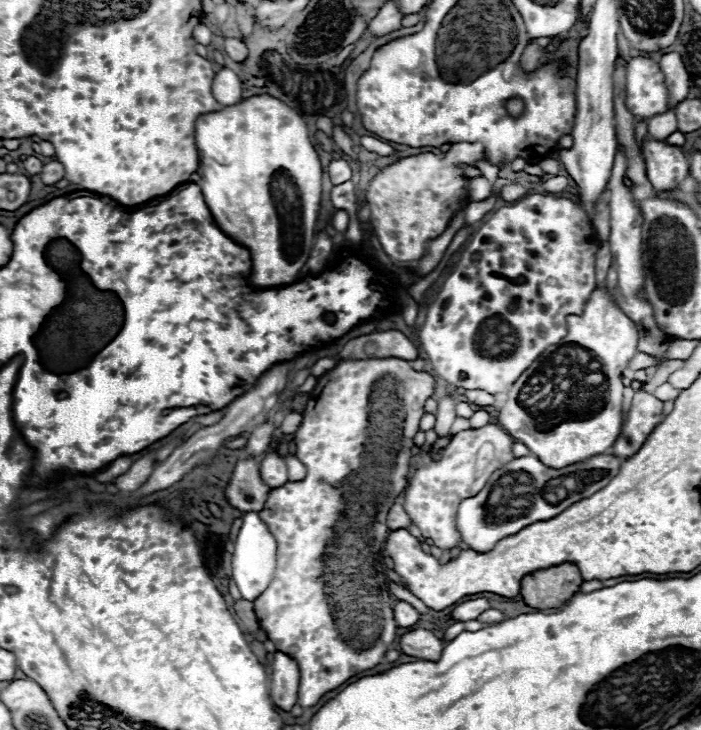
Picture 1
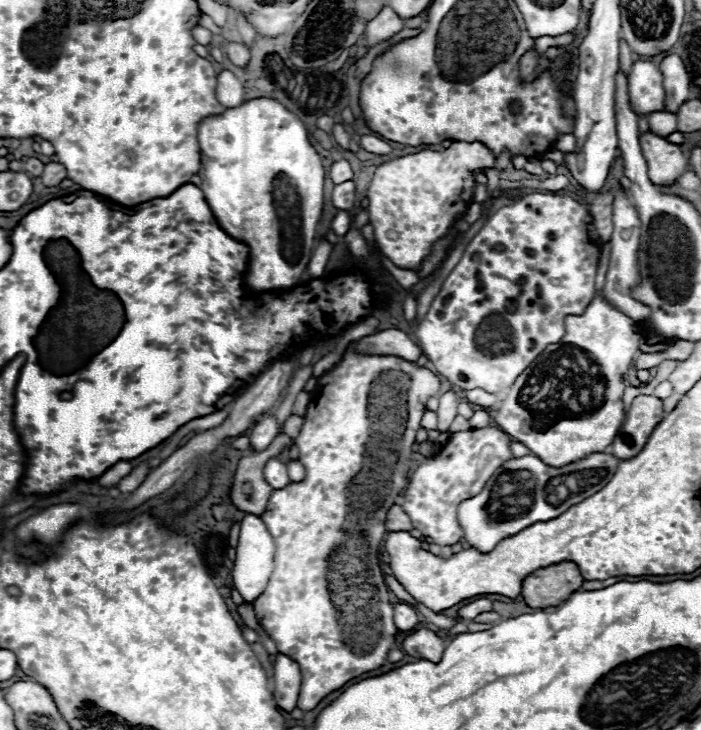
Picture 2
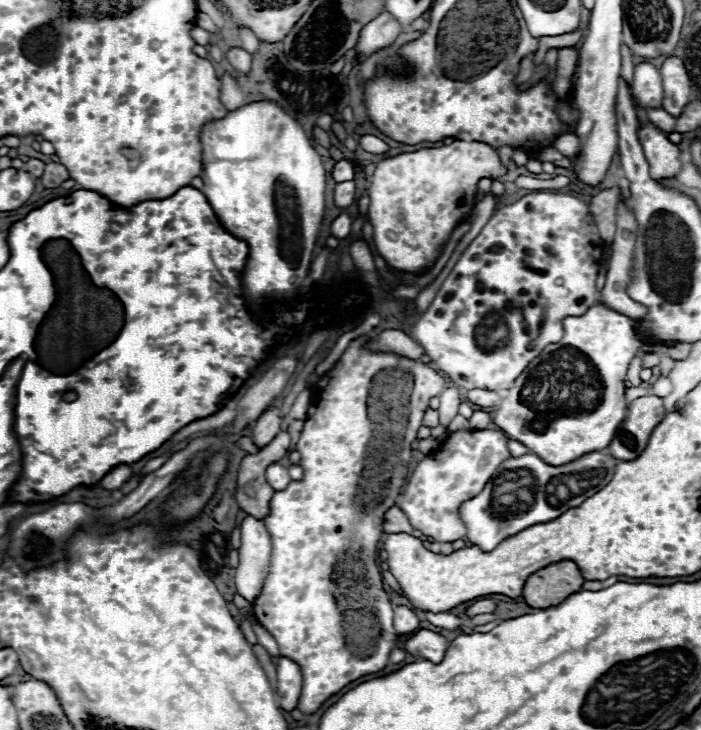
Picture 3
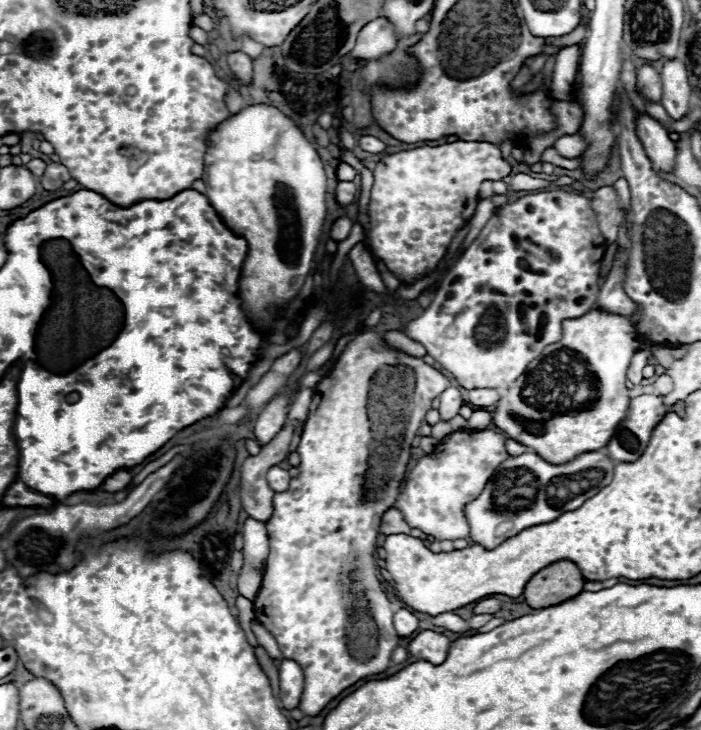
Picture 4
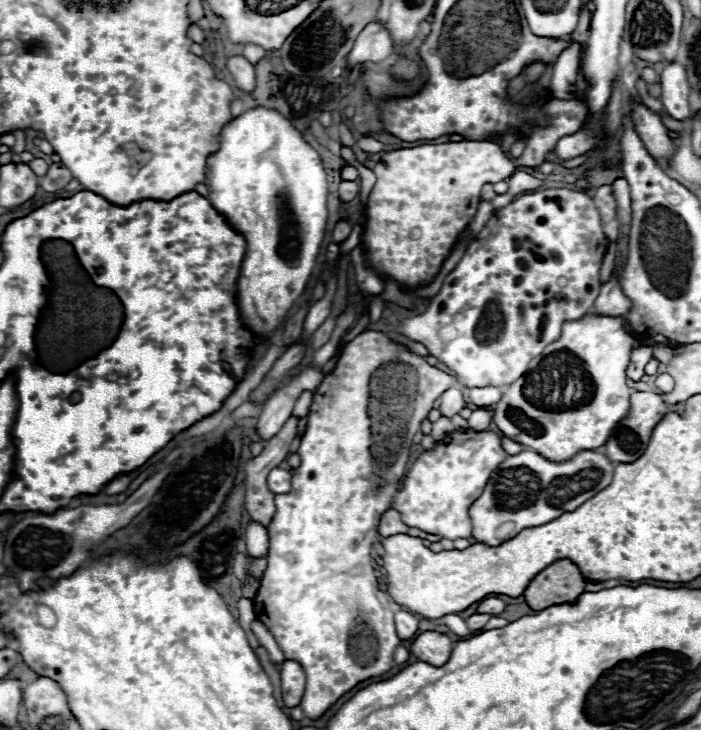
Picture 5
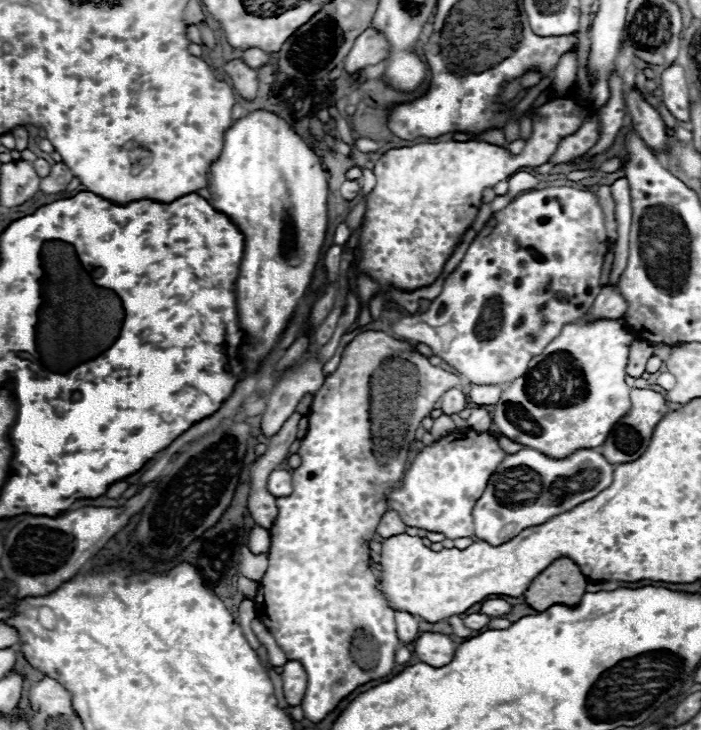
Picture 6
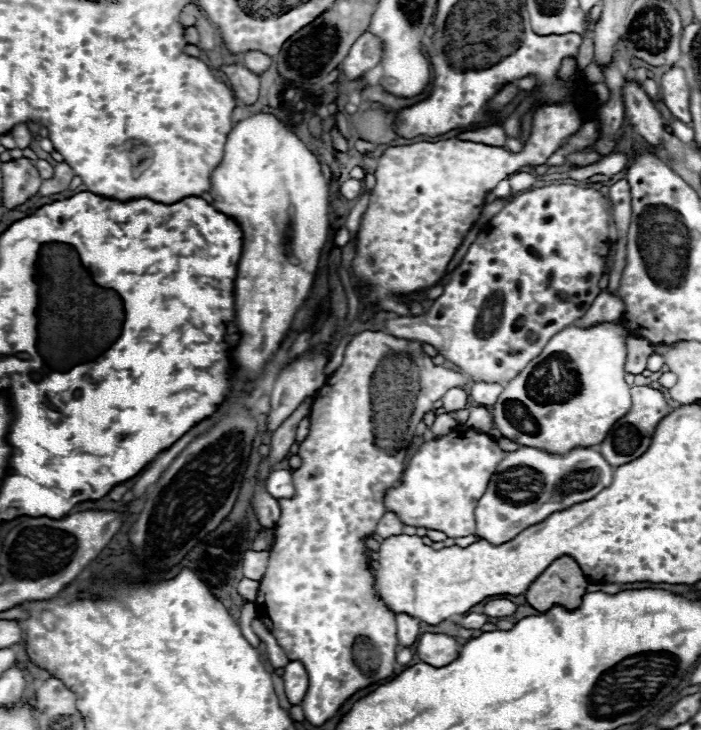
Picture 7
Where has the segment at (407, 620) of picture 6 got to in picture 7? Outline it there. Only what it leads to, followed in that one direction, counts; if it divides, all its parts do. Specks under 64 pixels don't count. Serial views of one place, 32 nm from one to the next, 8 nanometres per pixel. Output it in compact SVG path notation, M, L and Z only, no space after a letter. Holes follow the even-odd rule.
M398 614L396 626L398 626L398 644L402 648L408 648L418 640L420 632L418 632L418 620L416 618L412 618L408 614Z

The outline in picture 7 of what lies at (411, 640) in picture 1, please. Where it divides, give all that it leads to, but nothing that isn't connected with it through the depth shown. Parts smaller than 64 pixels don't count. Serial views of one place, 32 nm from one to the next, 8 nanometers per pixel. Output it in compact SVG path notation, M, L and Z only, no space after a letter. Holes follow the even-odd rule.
M426 632L418 638L416 652L422 662L440 668L440 666L446 666L458 658L460 644L452 636Z

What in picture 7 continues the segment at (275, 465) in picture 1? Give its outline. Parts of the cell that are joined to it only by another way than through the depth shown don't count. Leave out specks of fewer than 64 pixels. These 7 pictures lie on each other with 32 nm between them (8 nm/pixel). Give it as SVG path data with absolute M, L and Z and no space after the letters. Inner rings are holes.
M274 470L266 480L266 492L280 500L280 498L292 498L294 496L294 484L292 484L292 472L288 470Z

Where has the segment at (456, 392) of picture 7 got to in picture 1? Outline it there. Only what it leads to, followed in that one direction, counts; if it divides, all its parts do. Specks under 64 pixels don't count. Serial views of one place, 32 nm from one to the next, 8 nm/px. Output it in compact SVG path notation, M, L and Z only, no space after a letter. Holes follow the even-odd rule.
M446 394L444 398L440 398L440 404L436 410L436 426L434 426L436 434L448 436L454 418L456 418L456 398L452 394Z

